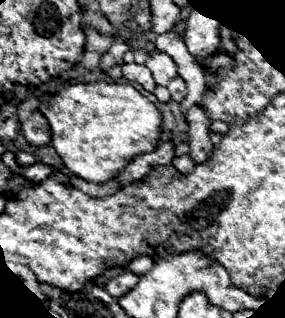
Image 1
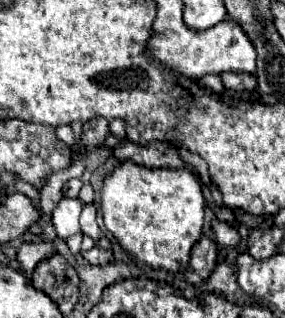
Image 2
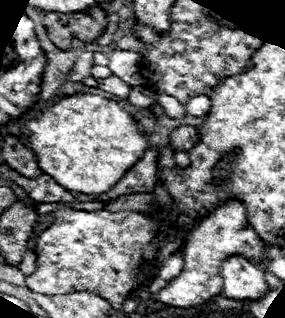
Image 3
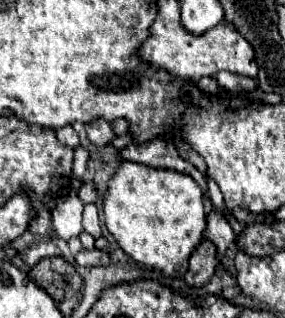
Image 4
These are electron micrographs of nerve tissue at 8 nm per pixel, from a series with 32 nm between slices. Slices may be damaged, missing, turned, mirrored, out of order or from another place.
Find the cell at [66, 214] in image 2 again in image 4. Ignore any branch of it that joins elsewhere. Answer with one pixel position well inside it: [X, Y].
[68, 216]

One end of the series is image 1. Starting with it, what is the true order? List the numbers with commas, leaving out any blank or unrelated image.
1, 2, 4, 3

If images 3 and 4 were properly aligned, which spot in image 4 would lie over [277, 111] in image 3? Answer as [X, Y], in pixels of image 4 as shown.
[35, 65]

